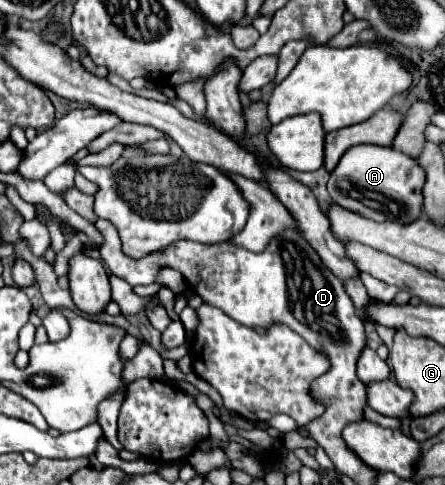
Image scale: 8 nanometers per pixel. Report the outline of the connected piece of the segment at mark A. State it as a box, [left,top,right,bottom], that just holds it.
[327,146,425,224]

